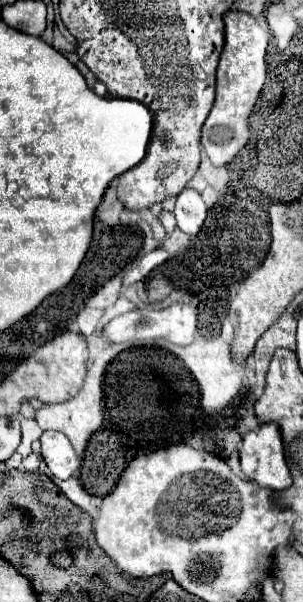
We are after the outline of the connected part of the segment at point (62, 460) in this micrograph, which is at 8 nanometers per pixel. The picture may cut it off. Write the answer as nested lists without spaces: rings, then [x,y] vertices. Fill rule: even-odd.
[[[45,431],[41,435],[41,445],[41,455],[57,479],[69,479],[81,469],[81,457],[73,451],[71,441],[59,431]]]

